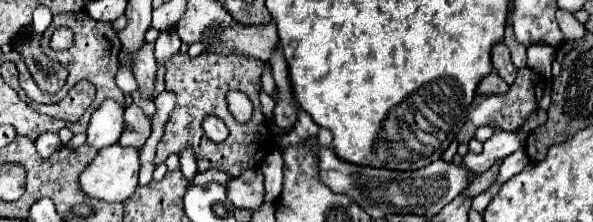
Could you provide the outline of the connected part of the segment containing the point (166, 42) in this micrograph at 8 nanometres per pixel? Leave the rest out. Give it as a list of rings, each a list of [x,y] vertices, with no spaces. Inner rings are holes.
[[[162,31],[160,37],[156,39],[156,59],[158,59],[162,65],[166,65],[166,61],[168,61],[174,53],[180,51],[180,45],[182,45],[182,41],[180,41],[180,37],[178,37],[176,33]]]

